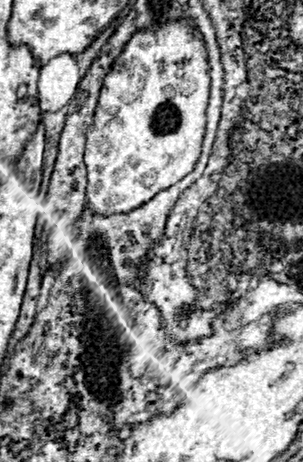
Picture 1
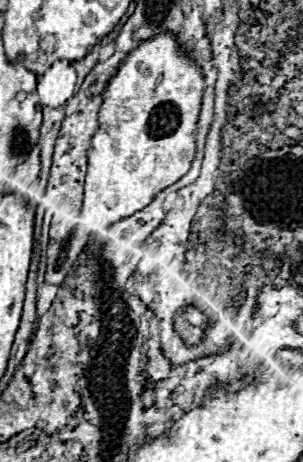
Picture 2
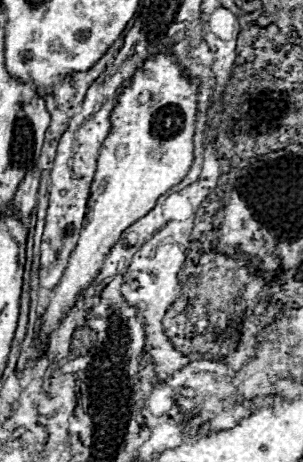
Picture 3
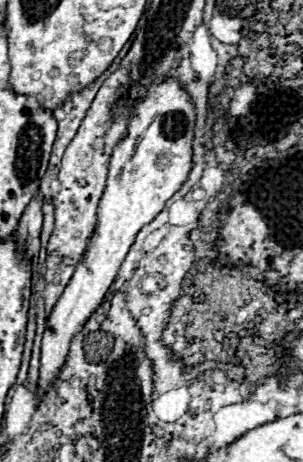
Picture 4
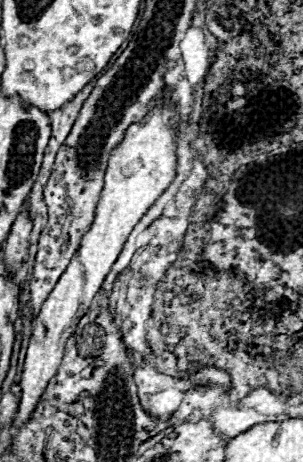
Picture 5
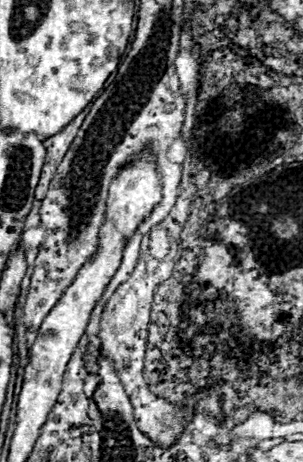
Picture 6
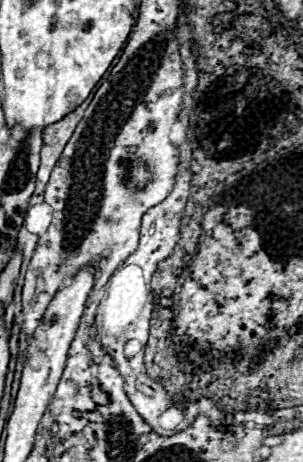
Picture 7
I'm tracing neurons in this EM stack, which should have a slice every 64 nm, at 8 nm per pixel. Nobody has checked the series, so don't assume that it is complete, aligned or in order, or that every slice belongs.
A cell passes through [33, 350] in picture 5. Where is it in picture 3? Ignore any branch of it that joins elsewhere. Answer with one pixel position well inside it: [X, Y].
[151, 148]

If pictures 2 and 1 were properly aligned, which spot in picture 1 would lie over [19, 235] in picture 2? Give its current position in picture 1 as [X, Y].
[18, 234]

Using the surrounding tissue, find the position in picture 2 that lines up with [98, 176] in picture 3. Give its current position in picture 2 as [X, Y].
[94, 173]

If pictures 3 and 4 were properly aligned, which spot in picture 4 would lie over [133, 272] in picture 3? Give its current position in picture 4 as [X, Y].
[142, 276]

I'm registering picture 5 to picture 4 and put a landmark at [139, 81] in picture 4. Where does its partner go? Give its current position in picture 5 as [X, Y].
[133, 77]

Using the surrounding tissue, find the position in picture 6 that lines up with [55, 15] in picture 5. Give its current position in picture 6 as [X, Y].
[49, 35]

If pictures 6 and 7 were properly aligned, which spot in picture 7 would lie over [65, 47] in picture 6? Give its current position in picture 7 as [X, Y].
[70, 28]

